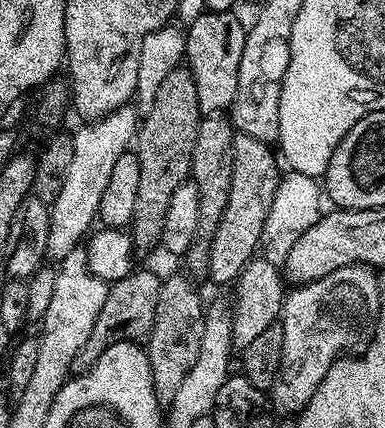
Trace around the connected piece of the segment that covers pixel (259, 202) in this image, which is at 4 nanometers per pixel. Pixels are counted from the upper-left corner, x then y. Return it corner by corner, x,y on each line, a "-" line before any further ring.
234,132
231,191
227,199
227,207
221,212
221,218
213,236
208,238
207,272
210,279
217,285
225,285
228,281
229,284
236,282
243,266
253,260
258,252
264,220
267,219
279,180
278,158
275,153
273,158
273,153
269,149
272,148
264,141
251,139
251,135

